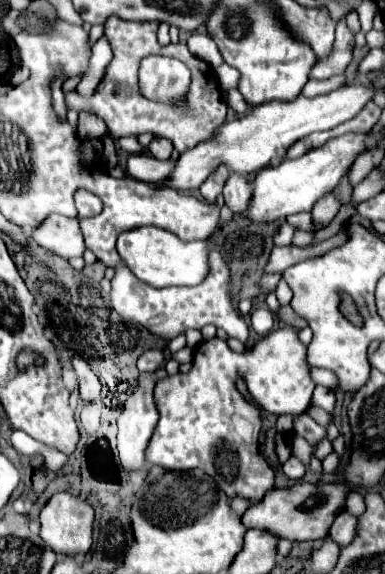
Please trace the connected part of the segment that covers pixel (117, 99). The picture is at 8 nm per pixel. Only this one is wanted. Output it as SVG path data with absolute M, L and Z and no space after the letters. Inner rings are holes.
M109 17L105 21L105 37L115 57L107 65L105 75L99 81L91 97L83 97L77 91L69 91L65 93L65 105L67 109L75 109L77 113L87 111L91 115L97 115L99 119L105 121L109 133L117 139L127 137L127 135L153 133L153 135L171 139L175 149L183 153L211 139L219 131L219 127L225 123L227 105L221 101L219 81L211 65L195 57L187 47L171 47L171 45L161 47L157 43L157 27L159 27L159 21L125 21L121 17ZM147 55L169 55L169 57L181 59L191 69L191 89L187 93L187 107L159 105L159 103L151 103L145 97L141 97L139 87L137 87L137 67L139 67L139 61Z

